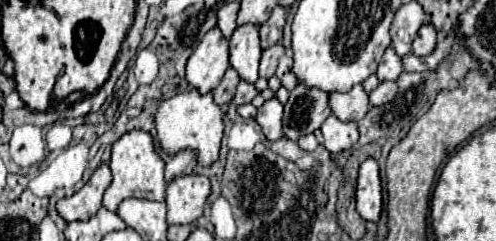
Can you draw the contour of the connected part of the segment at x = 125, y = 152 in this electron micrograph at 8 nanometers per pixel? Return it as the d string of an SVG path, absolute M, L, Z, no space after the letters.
M132 129L130 133L124 133L114 145L112 145L112 183L104 193L104 207L110 211L116 211L122 199L128 197L140 197L140 199L152 199L152 201L164 201L166 193L166 181L164 181L164 161L160 153L154 147L154 139L150 133L142 129Z

